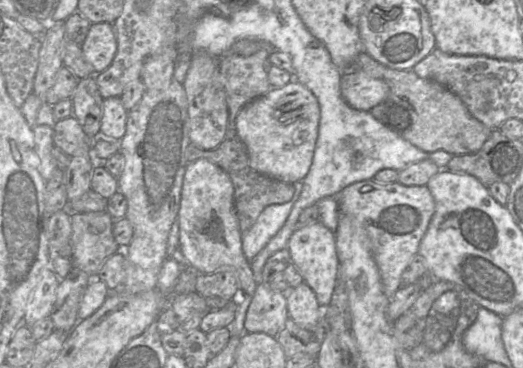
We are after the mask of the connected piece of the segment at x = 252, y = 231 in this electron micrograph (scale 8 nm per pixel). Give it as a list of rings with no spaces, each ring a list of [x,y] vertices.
[[[302,181],[294,183],[295,192],[289,202],[267,206],[254,225],[242,233],[242,251],[248,261],[251,262],[282,228],[301,194],[302,185]]]

